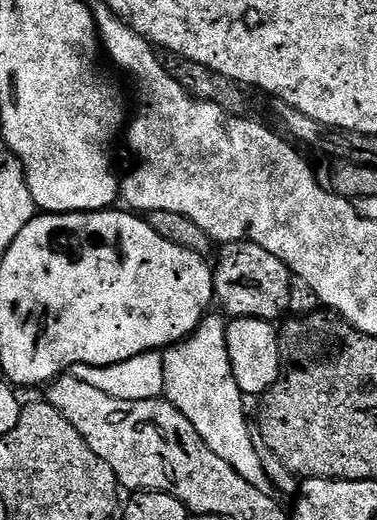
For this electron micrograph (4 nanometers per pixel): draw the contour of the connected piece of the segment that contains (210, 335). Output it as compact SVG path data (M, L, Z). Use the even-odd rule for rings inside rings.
M214 314L204 316L203 321L197 325L190 336L180 340L178 344L172 344L163 352L165 398L174 408L181 410L181 414L185 414L189 422L193 422L193 430L201 434L205 446L209 446L209 450L213 450L217 458L229 462L229 466L233 466L233 470L237 470L237 474L241 474L241 478L245 478L249 486L257 486L257 490L262 492L271 492L274 489L280 497L294 497L297 492L296 477L292 476L289 469L283 465L281 458L277 458L273 450L265 446L265 438L261 438L259 431L253 431L252 425L251 428L247 425L247 412L243 409L245 397L237 386L237 378L233 378L233 366L229 366L229 350L225 342L228 321L222 315L219 316L214 316Z

